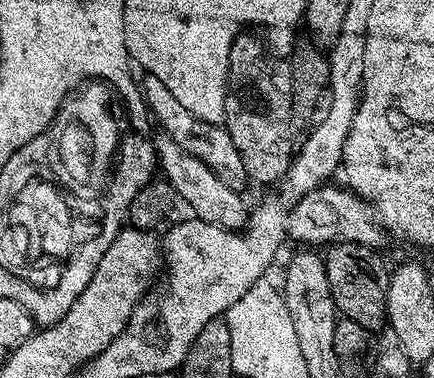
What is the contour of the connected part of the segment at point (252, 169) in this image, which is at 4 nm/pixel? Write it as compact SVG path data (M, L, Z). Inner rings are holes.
M244 31L235 38L233 47L229 51L229 71L227 72L227 94L225 95L225 107L223 108L223 119L225 122L225 128L229 131L229 135L233 139L233 144L237 146L237 152L241 155L241 163L245 163L245 171L248 178L252 182L255 181L259 185L271 185L282 181L283 176L286 175L288 167L291 165L291 158L293 156L293 145L291 149L291 137L293 138L293 126L291 123L291 67L290 64L282 56L276 55L269 48L266 40L262 36L256 35L254 32Z

